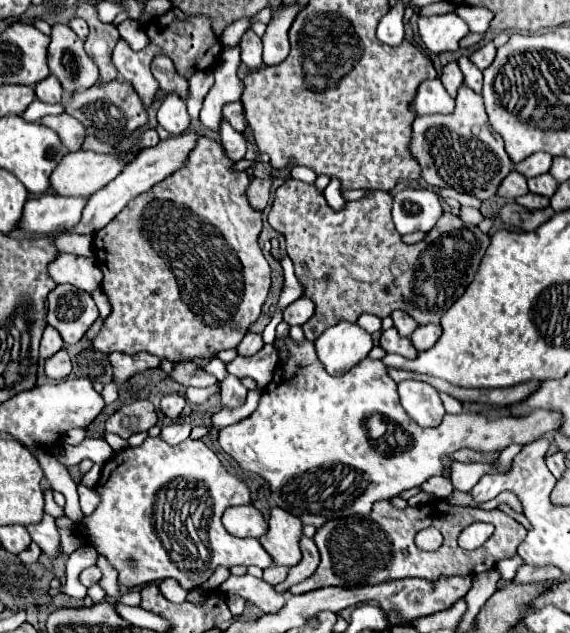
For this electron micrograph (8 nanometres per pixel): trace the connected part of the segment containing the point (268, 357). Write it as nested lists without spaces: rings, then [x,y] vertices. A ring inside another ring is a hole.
[[[266,344],[254,356],[238,356],[236,360],[232,360],[228,364],[228,372],[236,378],[250,376],[258,382],[260,388],[264,388],[272,380],[276,366],[278,366],[278,350],[274,344]]]

